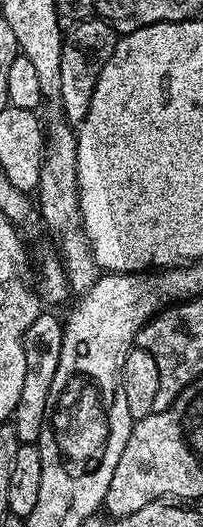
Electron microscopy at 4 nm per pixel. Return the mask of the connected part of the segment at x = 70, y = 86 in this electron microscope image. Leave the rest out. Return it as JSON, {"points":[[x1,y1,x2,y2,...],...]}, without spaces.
{"points":[[97,18,83,20,65,33,60,54,60,112,71,126,84,122,96,90,96,78,100,78,100,70,104,70,115,43,114,29,105,20]]}

